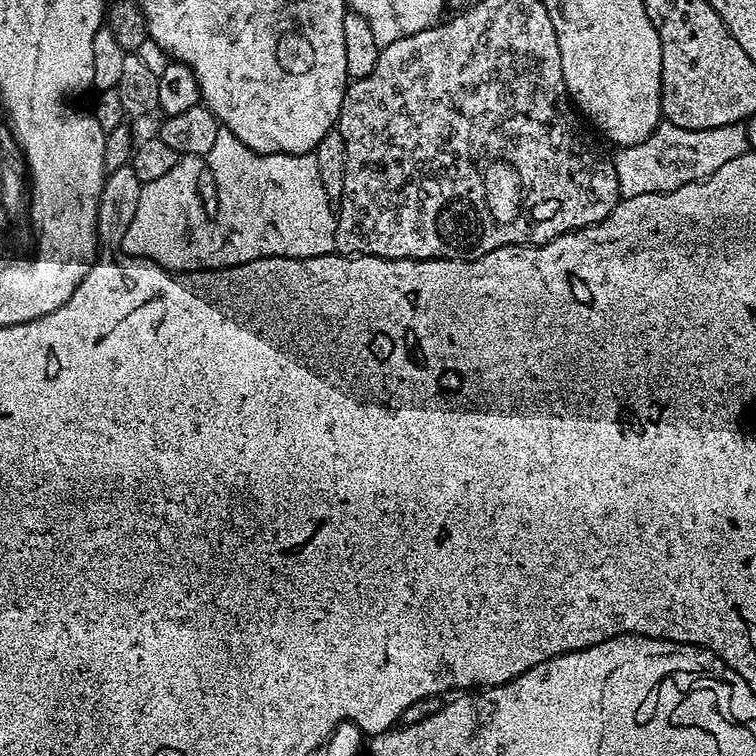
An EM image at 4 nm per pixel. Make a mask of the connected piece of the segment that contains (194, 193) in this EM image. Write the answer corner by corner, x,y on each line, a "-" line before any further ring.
221,130
214,150
205,156
179,157
174,170
141,187
138,210
134,210
134,219
119,247
123,255
153,260
173,274
233,268
271,256
330,256
336,252
336,218
334,201
326,198
315,155
262,156
251,152
232,132

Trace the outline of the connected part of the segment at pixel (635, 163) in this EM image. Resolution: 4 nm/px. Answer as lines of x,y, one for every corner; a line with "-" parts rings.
662,122
642,142
631,144
629,148
620,148
617,151
617,156
614,156
620,195
621,197
637,196
638,194
678,190
678,186
686,186
695,180
708,179
722,166
726,166
726,162
738,158
743,152
747,151
749,151
748,133
740,124
727,124
710,130
694,130
691,132
682,126

